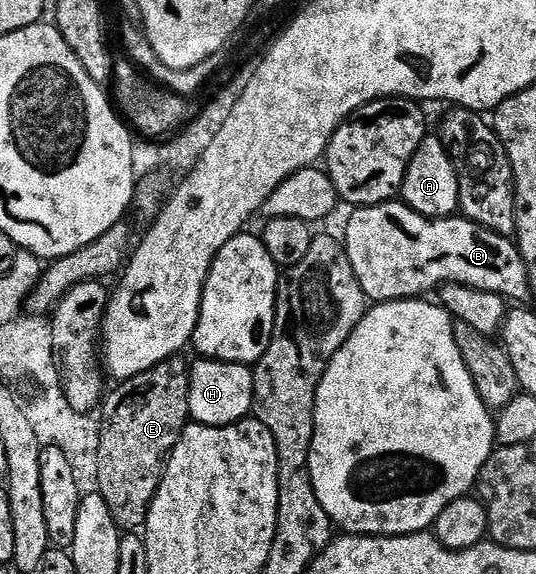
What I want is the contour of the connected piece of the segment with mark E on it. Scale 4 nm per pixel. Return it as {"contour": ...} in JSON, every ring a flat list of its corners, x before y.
{"contour":[[183,355,171,356,161,364,154,365,142,374,117,383,116,389,107,393,102,404,102,423,100,424,101,446,98,449,98,488,106,502,114,522,122,530,143,529,148,517,148,507,164,477,164,465,167,464,172,448,180,440,180,435,190,423,188,414,188,374,189,361]]}

